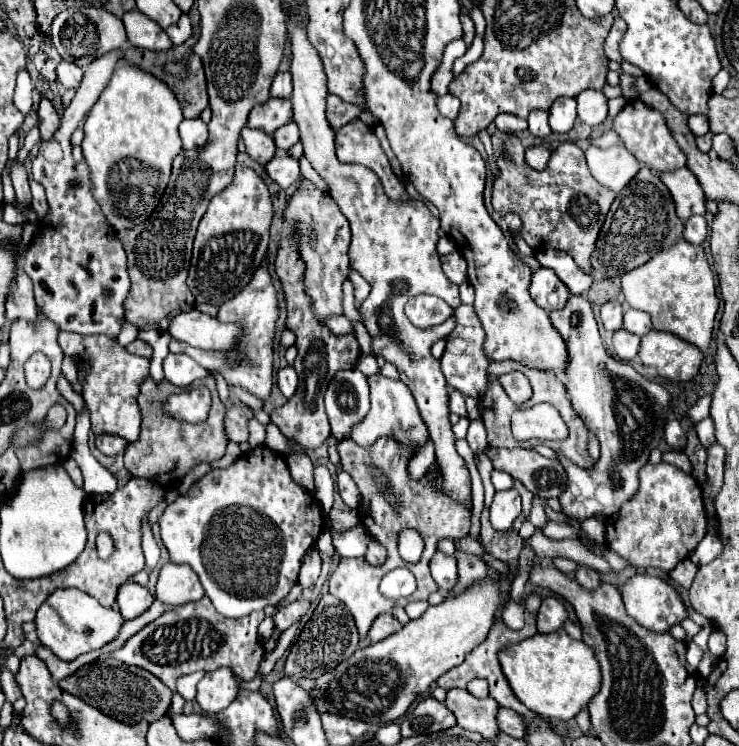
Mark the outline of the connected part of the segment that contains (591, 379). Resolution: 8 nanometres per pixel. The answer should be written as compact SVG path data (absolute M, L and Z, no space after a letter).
M571 296L567 306L551 312L549 318L567 344L569 362L565 366L565 386L573 410L601 444L601 458L587 470L572 463L561 452L556 452L569 476L569 484L559 496L559 502L563 512L579 522L595 514L611 516L637 492L637 472L647 464L651 450L663 440L665 414L671 414L673 396L661 384L637 374L633 366L627 366L627 362L607 354L591 304L583 296Z

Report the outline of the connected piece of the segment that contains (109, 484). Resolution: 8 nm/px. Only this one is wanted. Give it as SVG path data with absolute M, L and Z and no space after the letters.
M87 410L77 414L71 458L77 462L77 466L83 472L83 478L85 478L83 490L87 494L111 494L117 490L115 476L107 468L103 468L89 450L89 412Z

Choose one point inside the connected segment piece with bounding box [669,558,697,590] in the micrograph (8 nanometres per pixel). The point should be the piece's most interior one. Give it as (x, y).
(684, 572)

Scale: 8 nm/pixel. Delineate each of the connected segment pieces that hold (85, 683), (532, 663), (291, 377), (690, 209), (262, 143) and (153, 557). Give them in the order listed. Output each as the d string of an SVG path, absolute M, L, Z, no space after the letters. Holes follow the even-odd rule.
M113 658L97 660L95 664L87 664L87 666L79 668L75 674L63 678L59 682L59 686L63 690L79 696L89 706L101 710L103 714L107 714L119 722L131 724L131 726L141 720L147 720L151 724L151 722L163 718L171 706L171 690L161 680L157 680L151 672L147 672L143 668L121 664L119 660L113 660ZM97 702L105 702L105 704L97 704Z
M549 596L541 602L537 614L537 630L541 634L525 638L523 642L511 644L499 652L501 668L515 696L529 710L549 720L575 718L601 688L601 668L593 650L585 646L583 640L573 640L565 630L559 630L567 618L569 612L565 604L559 598Z
M285 366L285 368L279 370L277 380L279 380L279 388L281 388L283 396L285 396L285 398L291 398L291 396L295 394L295 390L297 390L297 382L299 382L297 372L295 372L291 366Z
M679 168L677 172L665 172L661 174L663 184L669 188L675 206L677 216L681 220L689 220L695 214L705 214L705 194L701 192L701 184L697 184L693 172L689 168Z
M243 128L241 138L243 138L245 146L247 146L247 154L249 154L255 162L259 162L259 164L263 164L263 166L265 166L265 164L275 156L275 152L277 152L277 146L275 146L273 138L271 138L269 134L261 132L261 130Z
M149 514L143 516L143 542L141 542L141 546L143 546L145 560L147 560L147 570L155 568L155 564L160 559L160 549L153 538L151 526L149 526Z

